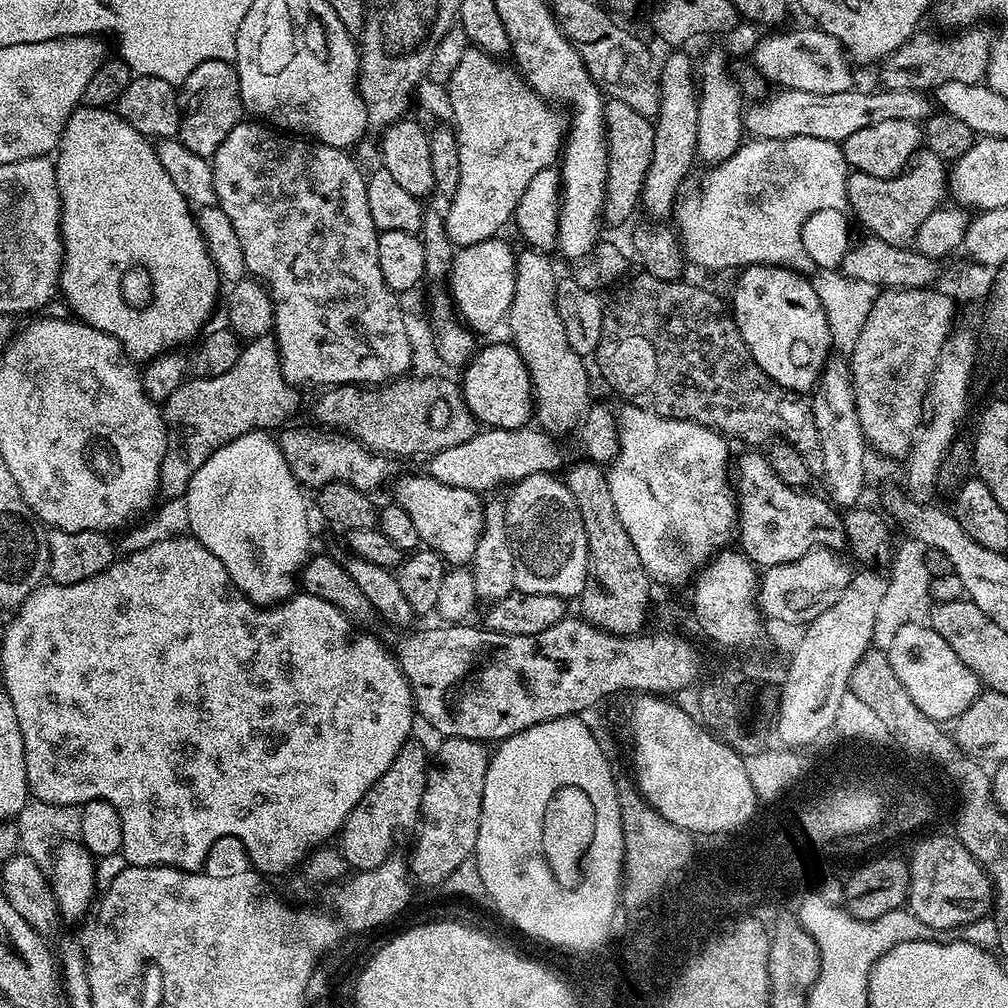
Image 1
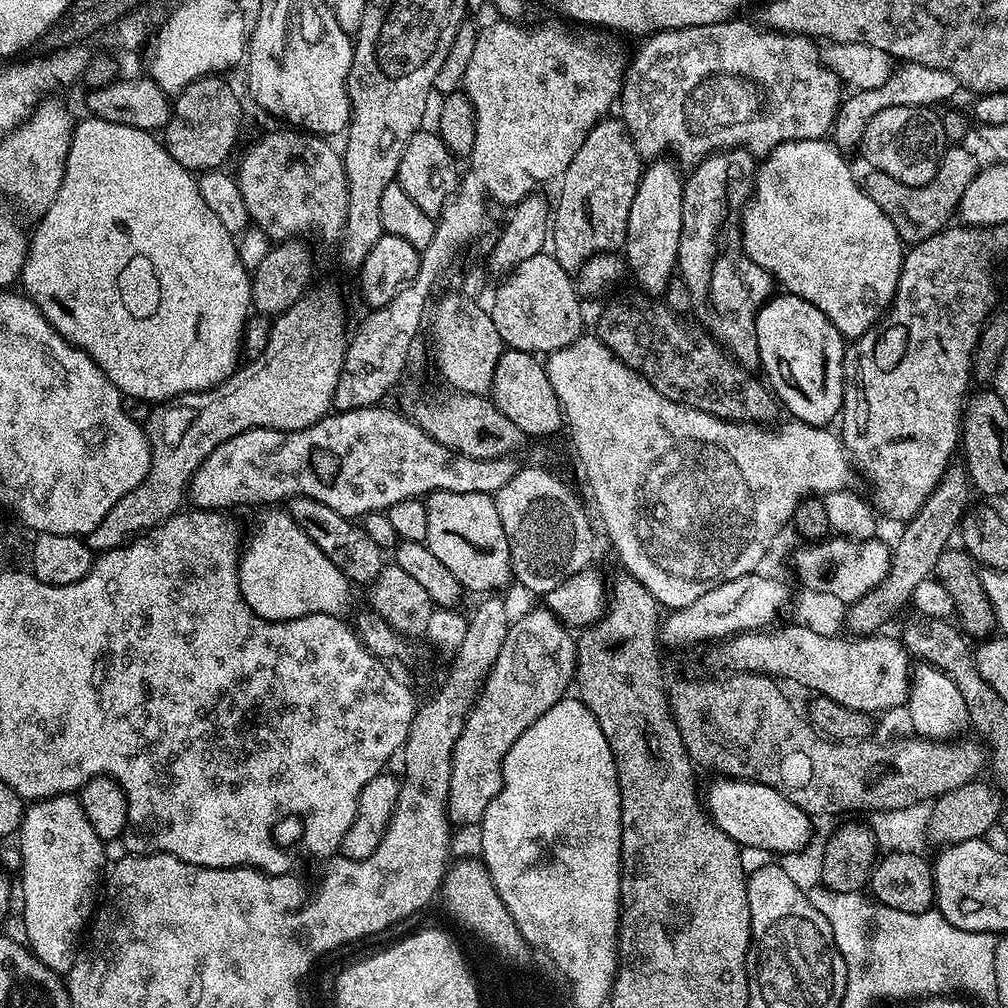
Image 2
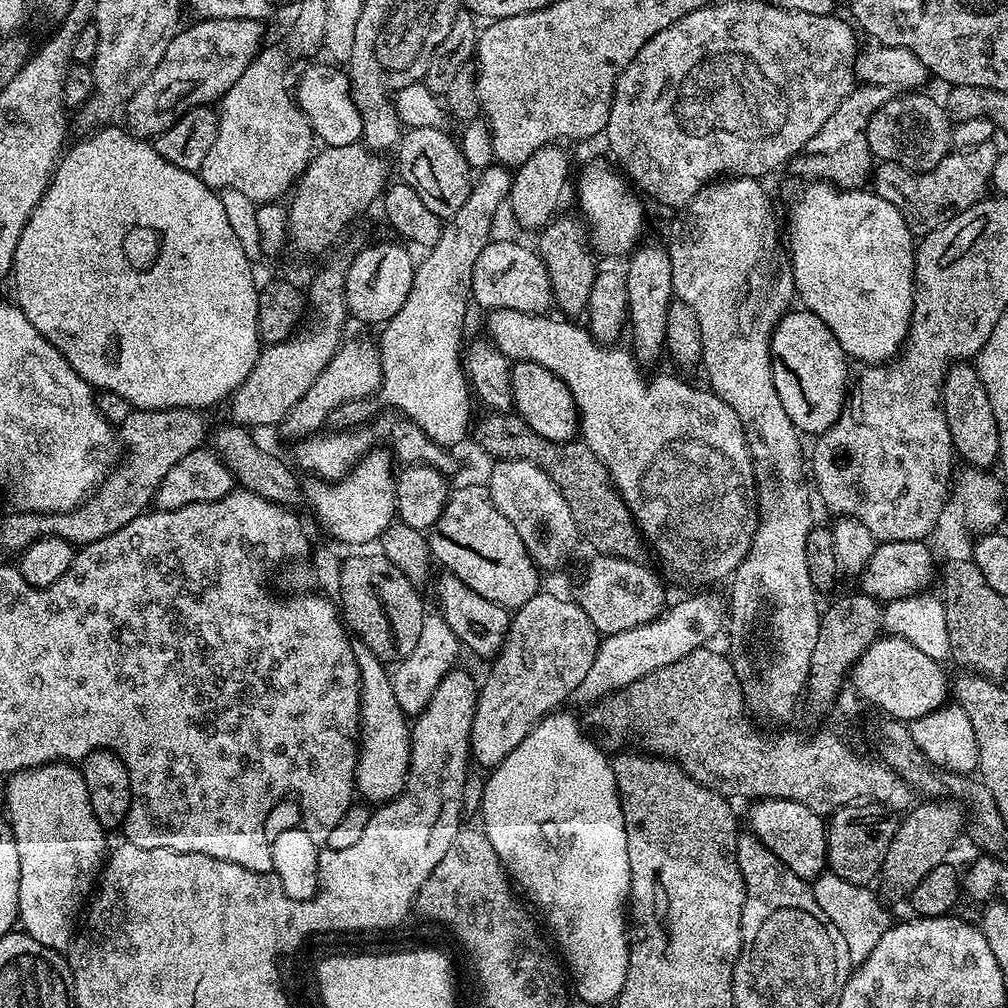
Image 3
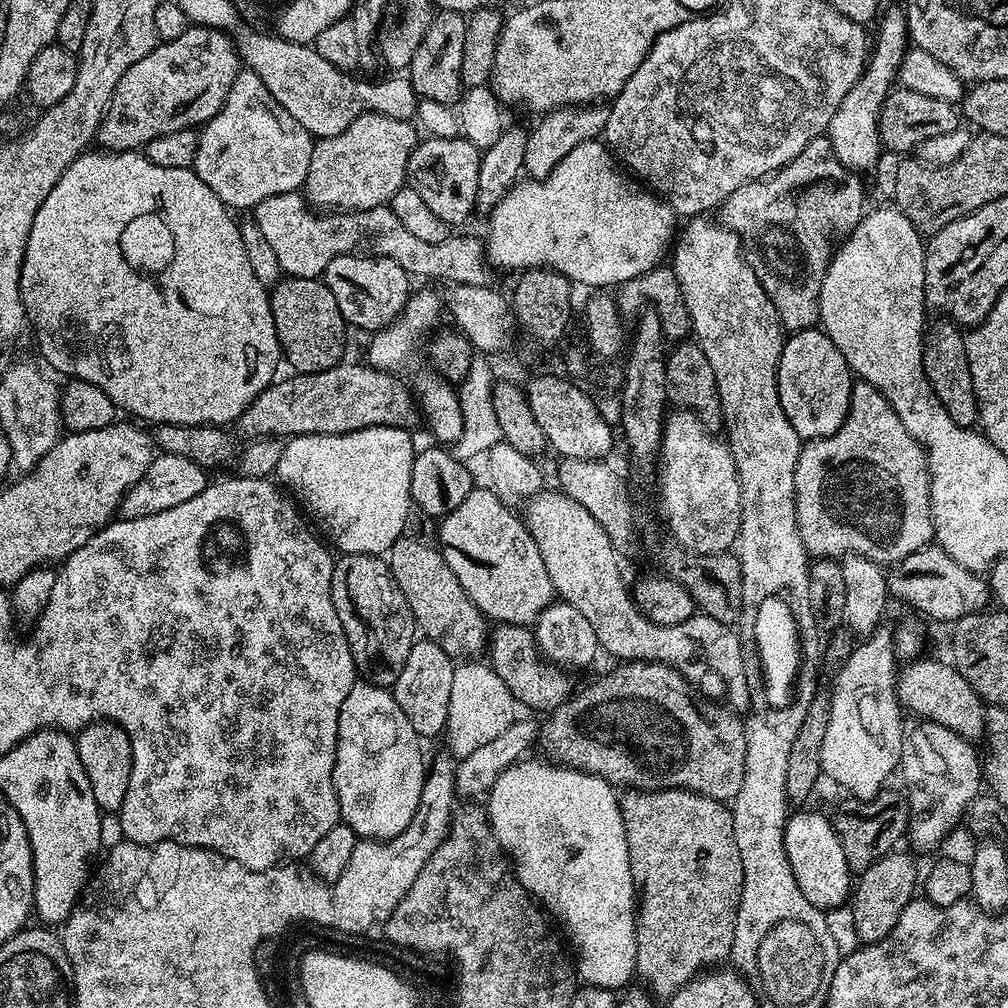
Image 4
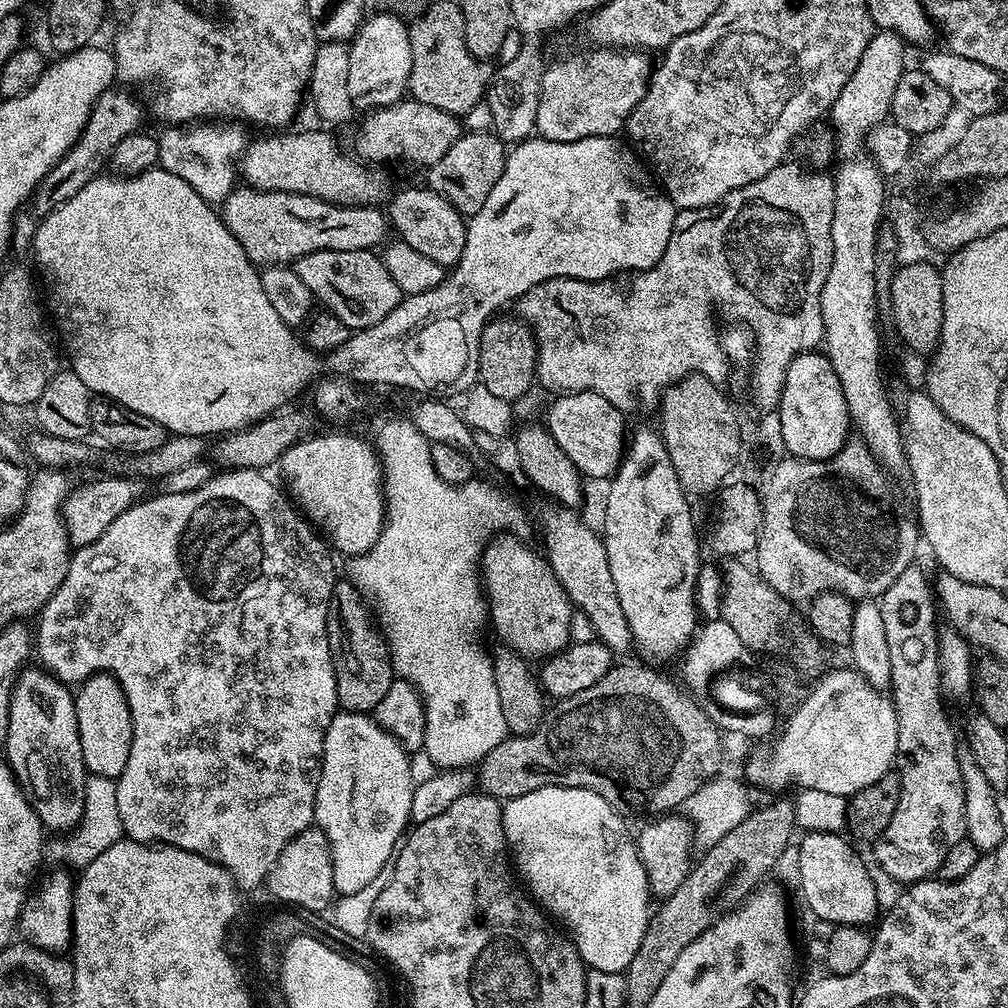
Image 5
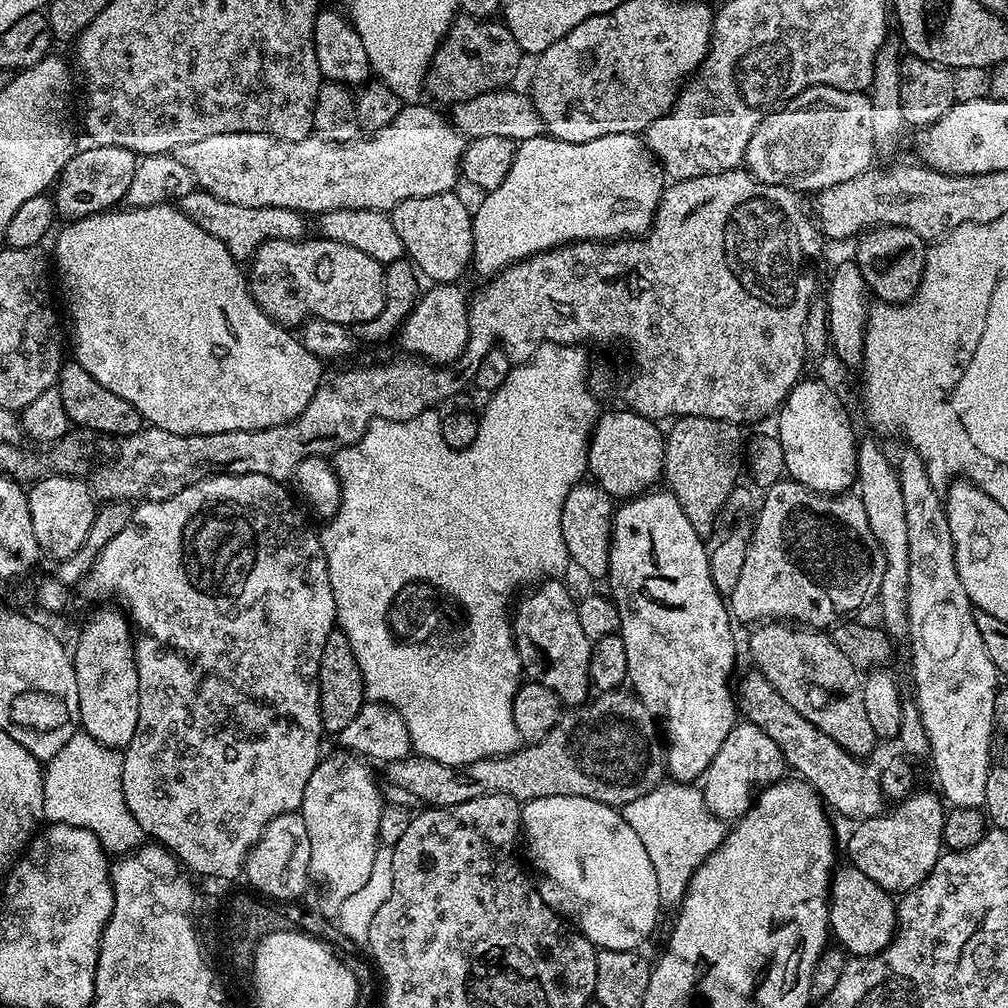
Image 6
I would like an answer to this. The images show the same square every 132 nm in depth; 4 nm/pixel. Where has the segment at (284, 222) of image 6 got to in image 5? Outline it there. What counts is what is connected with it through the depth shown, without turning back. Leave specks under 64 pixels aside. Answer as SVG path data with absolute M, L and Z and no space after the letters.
M236 186L225 198L222 203L222 219L226 230L230 230L230 234L234 234L234 238L238 238L242 250L246 250L252 263L257 266L287 265L289 262L301 260L308 254L326 250L362 250L363 252L376 250L390 236L390 221L379 207L332 204L329 200L319 200L306 194L259 192L257 188L247 186Z

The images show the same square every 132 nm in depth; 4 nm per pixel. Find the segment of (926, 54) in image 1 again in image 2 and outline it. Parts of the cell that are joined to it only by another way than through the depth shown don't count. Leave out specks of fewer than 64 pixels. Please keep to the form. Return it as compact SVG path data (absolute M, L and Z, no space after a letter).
M911 62L901 63L893 67L892 73L882 86L874 86L874 90L856 90L852 97L845 99L836 109L834 121L834 143L837 148L855 149L866 130L866 122L878 114L878 110L886 110L890 106L936 106L939 100L948 100L958 91L956 77L930 66L922 66Z

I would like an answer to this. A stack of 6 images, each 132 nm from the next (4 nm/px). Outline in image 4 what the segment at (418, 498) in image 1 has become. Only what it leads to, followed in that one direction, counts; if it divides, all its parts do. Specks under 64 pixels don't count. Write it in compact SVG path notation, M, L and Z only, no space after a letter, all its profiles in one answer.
M473 487L466 499L450 510L440 521L440 541L438 547L446 566L454 570L454 578L462 582L462 590L478 606L478 610L489 621L496 624L535 625L536 619L553 603L554 591L547 574L546 565L542 562L538 546L528 532L525 521L515 516L513 509L500 500L491 488Z

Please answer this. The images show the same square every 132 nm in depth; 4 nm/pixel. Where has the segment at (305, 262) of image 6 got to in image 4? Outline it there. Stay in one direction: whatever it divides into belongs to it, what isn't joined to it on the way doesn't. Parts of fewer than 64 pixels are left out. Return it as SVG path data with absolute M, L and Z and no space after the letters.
M336 256L330 266L326 266L322 279L337 298L347 323L367 334L375 334L381 328L388 327L404 309L410 295L410 278L406 270L402 270L398 262L381 256Z

